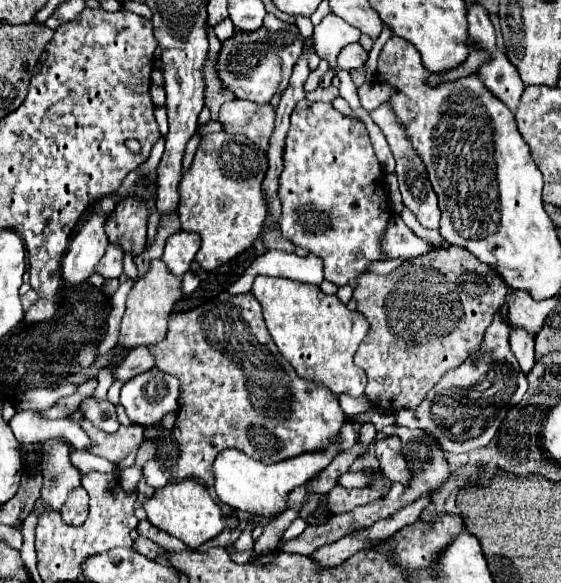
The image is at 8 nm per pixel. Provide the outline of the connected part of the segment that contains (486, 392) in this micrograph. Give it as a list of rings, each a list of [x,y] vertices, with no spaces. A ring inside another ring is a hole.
[[[496,312],[494,322],[484,334],[482,354],[478,354],[478,358],[470,358],[466,366],[446,374],[446,378],[428,392],[416,410],[398,410],[394,414],[394,422],[406,428],[422,428],[430,432],[446,452],[460,454],[486,446],[486,442],[494,438],[506,410],[516,406],[528,388],[526,374],[520,370],[520,364],[508,344],[510,330],[512,326],[508,318],[502,316],[502,312]]]

